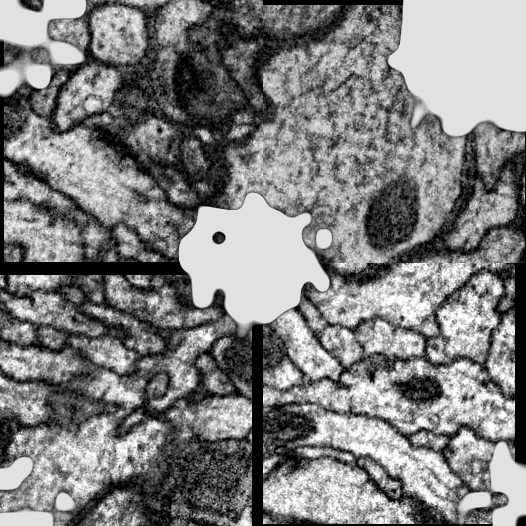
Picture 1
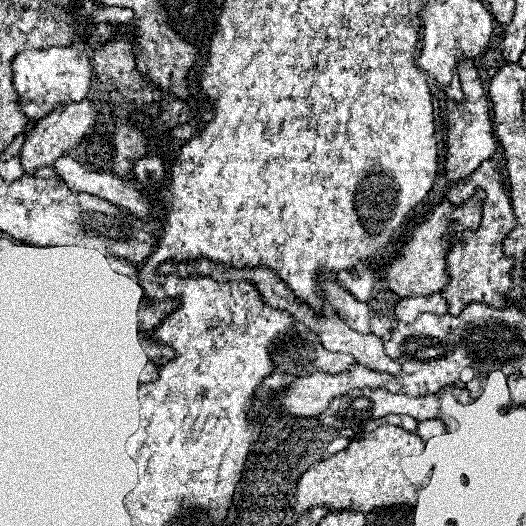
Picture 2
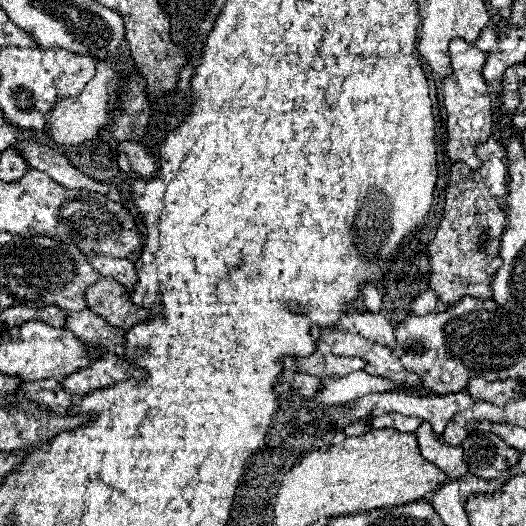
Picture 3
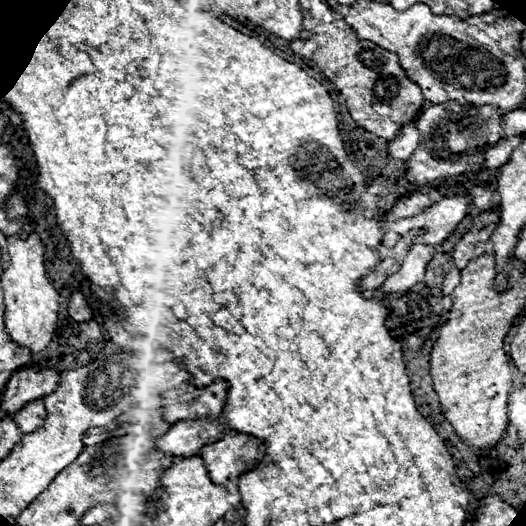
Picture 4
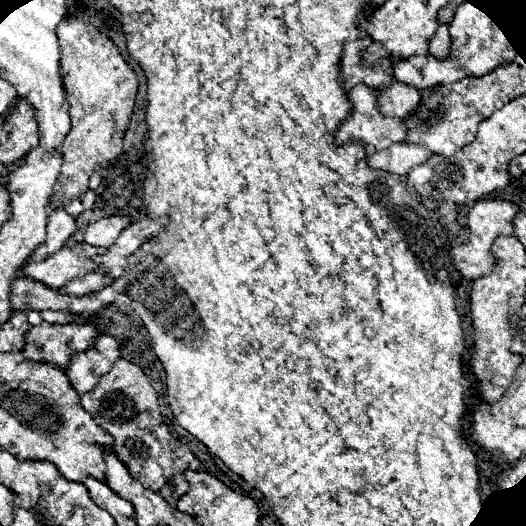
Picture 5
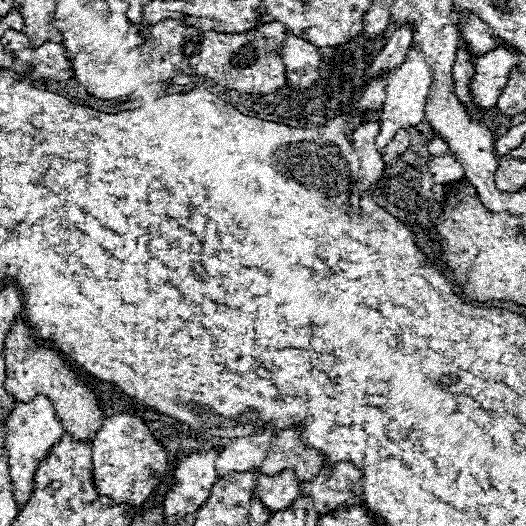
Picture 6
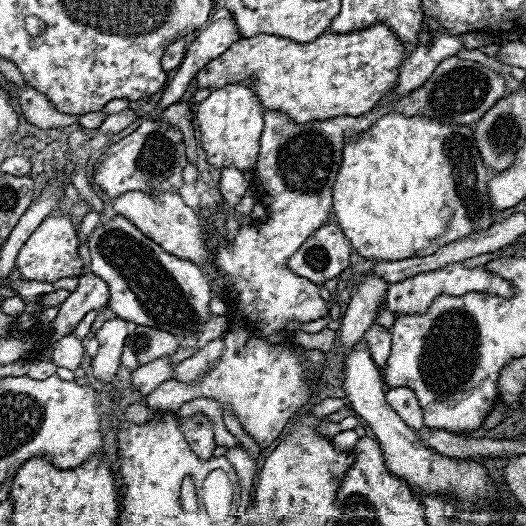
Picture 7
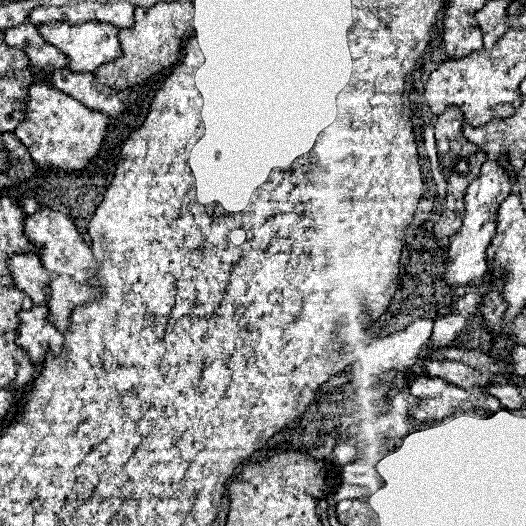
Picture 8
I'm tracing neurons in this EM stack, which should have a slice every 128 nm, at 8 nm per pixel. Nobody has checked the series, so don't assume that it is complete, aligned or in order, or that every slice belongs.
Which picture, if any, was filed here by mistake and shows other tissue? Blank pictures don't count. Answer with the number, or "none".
7

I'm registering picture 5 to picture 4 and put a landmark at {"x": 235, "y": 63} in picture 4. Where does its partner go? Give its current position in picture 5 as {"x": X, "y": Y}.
{"x": 254, "y": 458}

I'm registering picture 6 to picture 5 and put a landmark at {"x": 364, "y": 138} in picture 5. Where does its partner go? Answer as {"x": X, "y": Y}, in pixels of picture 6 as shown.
{"x": 290, "y": 428}

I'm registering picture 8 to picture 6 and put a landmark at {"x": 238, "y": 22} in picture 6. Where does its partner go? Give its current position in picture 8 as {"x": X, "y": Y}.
{"x": 496, "y": 226}

